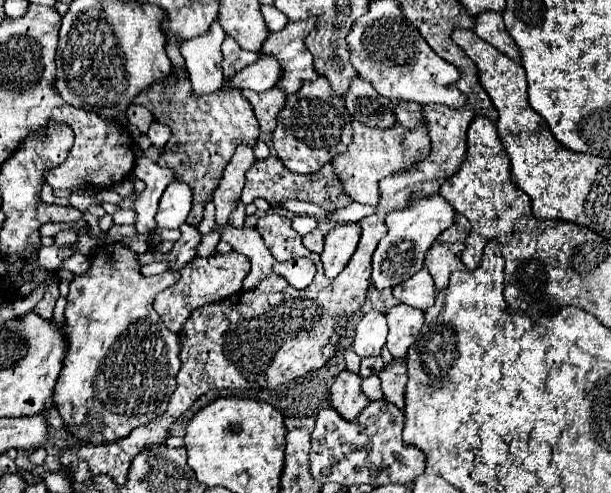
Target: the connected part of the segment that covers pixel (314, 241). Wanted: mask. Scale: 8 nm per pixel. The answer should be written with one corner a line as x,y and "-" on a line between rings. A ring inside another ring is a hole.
316,229
316,231
308,233
308,235
304,235
304,237
302,237
302,241
304,241
304,247
306,247
308,251
312,251
312,253
322,253
324,235
322,235
322,231
320,231
320,229

